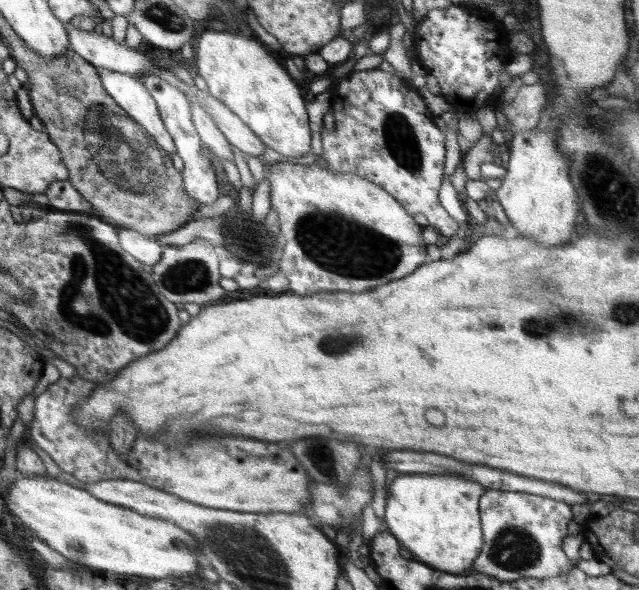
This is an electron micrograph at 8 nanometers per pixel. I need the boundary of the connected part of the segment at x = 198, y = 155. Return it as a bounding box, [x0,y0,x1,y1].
[139,74,221,204]

